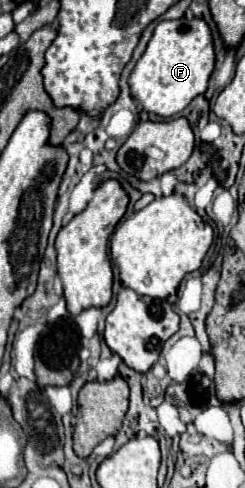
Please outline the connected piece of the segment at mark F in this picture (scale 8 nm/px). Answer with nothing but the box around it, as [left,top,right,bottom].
[129,19,215,117]

